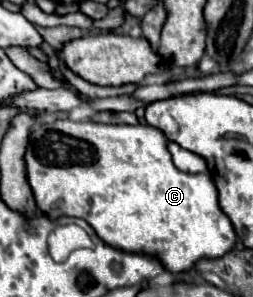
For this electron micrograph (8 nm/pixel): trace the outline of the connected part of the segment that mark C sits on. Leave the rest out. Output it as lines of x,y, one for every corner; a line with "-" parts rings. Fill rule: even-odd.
57,120
43,124
41,140
29,144
25,154
27,180
33,188
37,208
49,218
75,216
83,218
97,236
123,252
147,254
167,272
189,272
201,258
215,260
235,248
237,234
231,220
217,208
217,188
207,172
187,174
175,168
167,138
157,128
145,124
99,124

